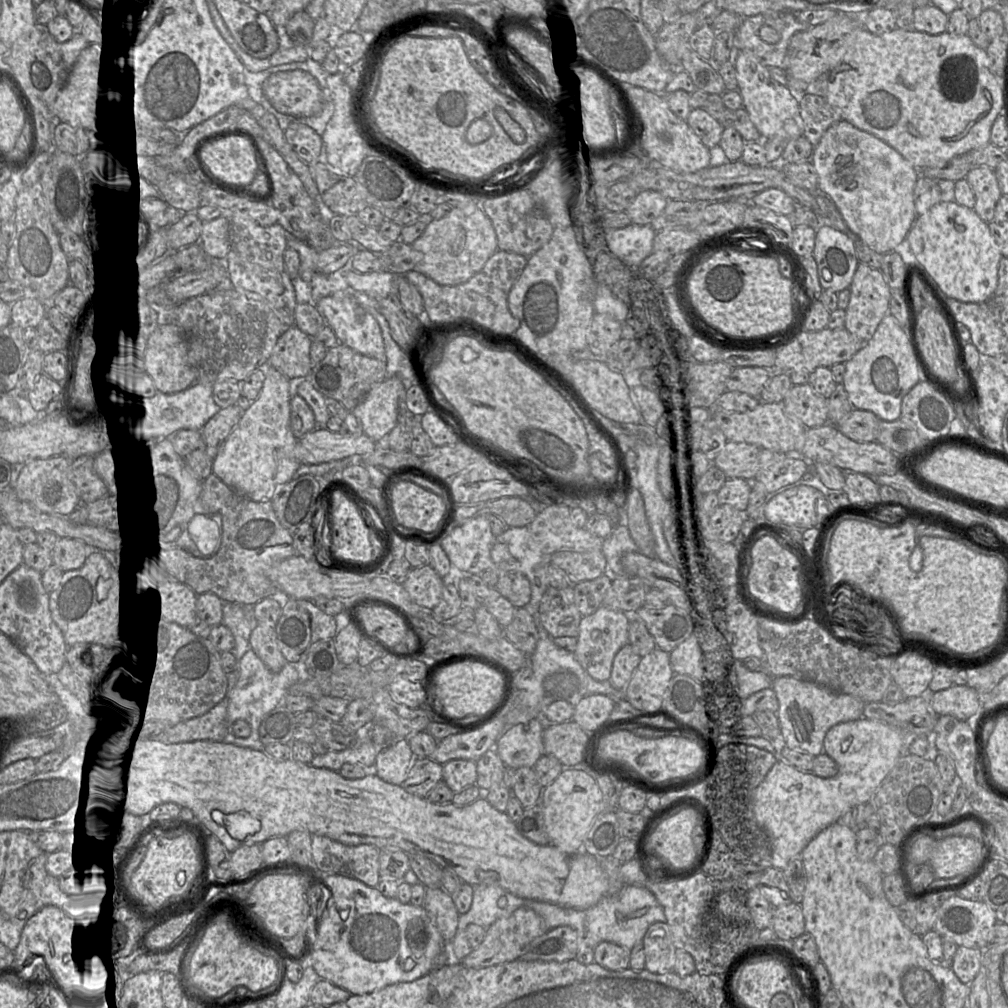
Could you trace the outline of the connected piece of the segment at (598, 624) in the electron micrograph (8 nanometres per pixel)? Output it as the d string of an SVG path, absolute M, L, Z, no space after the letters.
M601 605L594 613L582 616L574 656L594 680L609 681L617 652L628 644L630 616Z

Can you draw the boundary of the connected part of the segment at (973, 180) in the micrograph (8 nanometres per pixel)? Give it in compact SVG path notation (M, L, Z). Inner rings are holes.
M980 166L972 168L965 177L975 195L973 210L985 222L993 221L995 206L1002 192L994 169Z

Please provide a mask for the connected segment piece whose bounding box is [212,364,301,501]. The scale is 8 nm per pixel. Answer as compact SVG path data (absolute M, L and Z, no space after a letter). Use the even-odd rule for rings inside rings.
M267 364L265 380L258 397L251 402L212 460L212 473L225 484L254 501L271 500L276 491L294 478L300 466L296 457L297 439L290 428L290 400L295 394L295 383Z

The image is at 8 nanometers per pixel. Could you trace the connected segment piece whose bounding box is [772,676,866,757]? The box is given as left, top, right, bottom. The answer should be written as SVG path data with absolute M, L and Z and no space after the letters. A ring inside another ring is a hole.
M781 676L774 679L772 688L779 700L780 707L776 714L787 747L805 751L815 757L824 752L824 738L831 727L863 717L866 704L863 700L832 691L811 680Z

